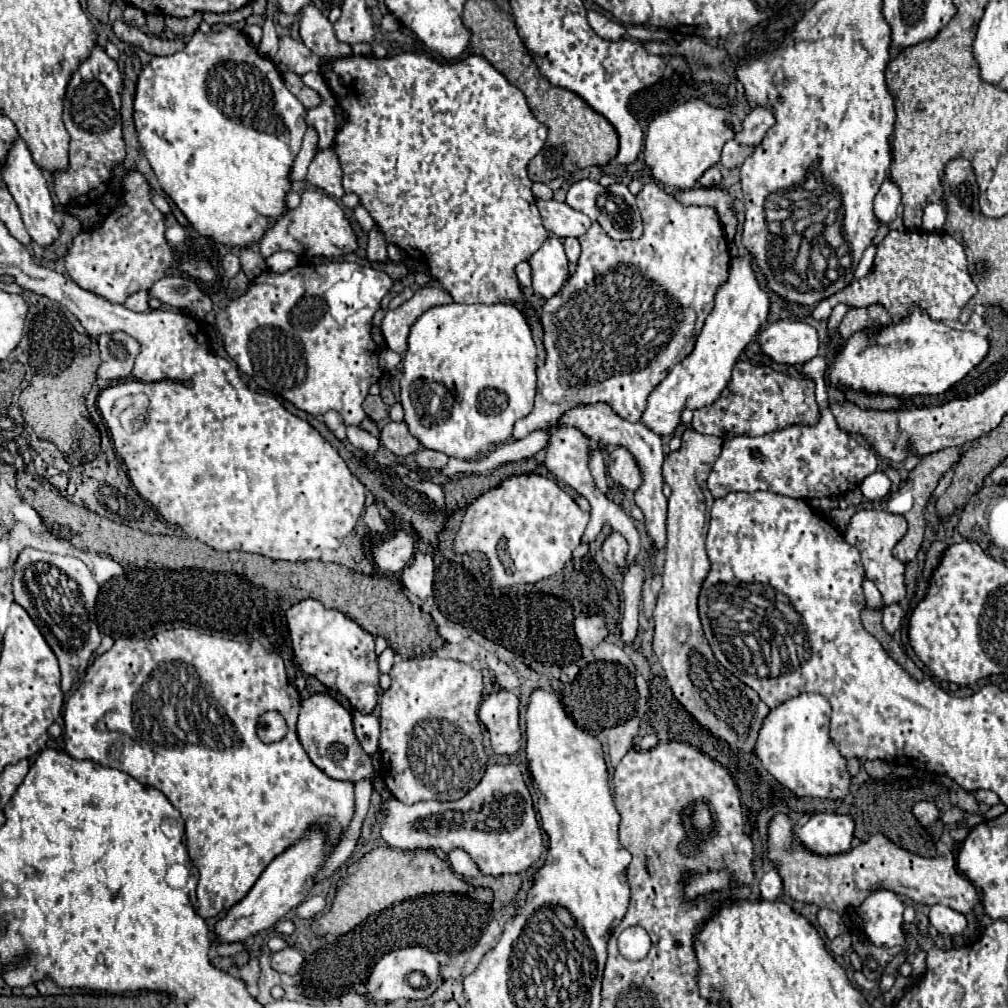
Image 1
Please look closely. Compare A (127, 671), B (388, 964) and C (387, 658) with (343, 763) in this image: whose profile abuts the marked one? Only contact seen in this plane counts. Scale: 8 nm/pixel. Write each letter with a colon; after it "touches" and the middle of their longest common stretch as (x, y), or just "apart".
A: touches (308, 754)
B: apart
C: apart

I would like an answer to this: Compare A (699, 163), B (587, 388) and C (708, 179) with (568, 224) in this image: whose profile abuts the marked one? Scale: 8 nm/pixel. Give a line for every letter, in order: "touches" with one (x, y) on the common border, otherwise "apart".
A: apart
B: touches (586, 230)
C: apart

